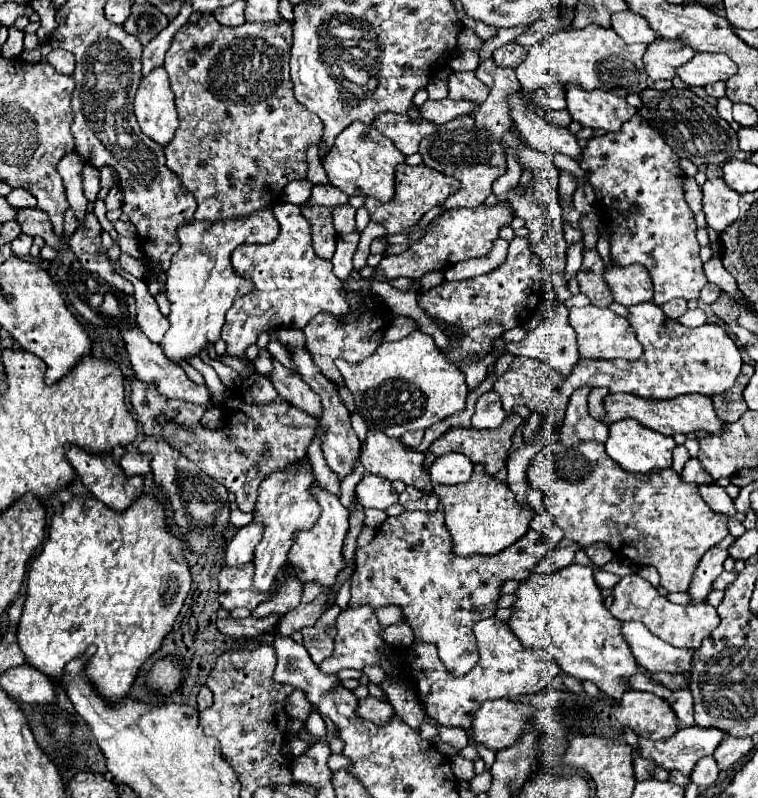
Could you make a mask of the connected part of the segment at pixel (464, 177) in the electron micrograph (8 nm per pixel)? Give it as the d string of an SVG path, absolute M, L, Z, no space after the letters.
M462 116L450 124L438 126L430 136L420 142L420 154L424 158L424 166L434 168L446 176L454 176L460 182L458 192L450 194L444 202L444 208L476 208L484 202L484 198L492 192L492 182L506 172L506 158L500 144L494 144L482 128L476 128L474 120Z

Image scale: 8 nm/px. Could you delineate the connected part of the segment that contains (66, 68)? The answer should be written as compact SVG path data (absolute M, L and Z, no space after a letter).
M52 50L46 60L60 72L60 74L72 74L74 72L74 56L68 50Z

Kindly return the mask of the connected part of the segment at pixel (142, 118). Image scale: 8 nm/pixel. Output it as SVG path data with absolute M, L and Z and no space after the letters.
M156 66L148 76L142 78L134 100L134 112L140 130L146 136L162 146L172 140L178 128L178 116L174 106L174 94L162 66Z

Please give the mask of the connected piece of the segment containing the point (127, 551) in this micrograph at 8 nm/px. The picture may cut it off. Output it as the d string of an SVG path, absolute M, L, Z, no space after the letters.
M76 496L72 498L68 504L64 504L62 512L60 514L54 514L52 516L52 526L50 526L50 538L48 542L44 544L42 552L38 554L38 558L30 564L30 572L28 572L28 596L26 596L26 602L24 602L24 612L22 612L22 618L20 618L20 624L18 624L18 646L20 650L24 652L26 656L26 664L32 666L34 670L46 674L48 678L52 678L56 684L60 684L62 676L64 676L64 668L70 660L74 658L82 658L84 652L88 650L90 644L94 644L98 650L96 654L92 654L88 660L86 660L86 676L90 680L90 684L94 684L96 692L108 700L110 704L120 704L124 700L124 696L128 694L140 666L146 662L146 658L150 654L154 654L158 648L160 648L160 642L164 640L164 636L172 630L172 624L184 604L184 598L188 596L188 590L190 590L190 570L188 570L188 562L186 558L182 556L182 542L172 536L168 530L166 530L166 522L164 522L164 508L150 496L140 496L134 500L134 504L130 504L128 510L124 512L116 512L116 510L110 510L106 508L106 504L102 504L100 500L96 498L84 498L84 496Z

